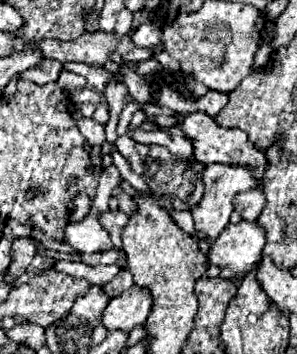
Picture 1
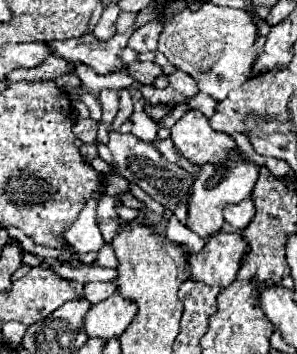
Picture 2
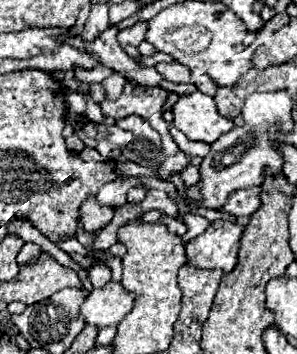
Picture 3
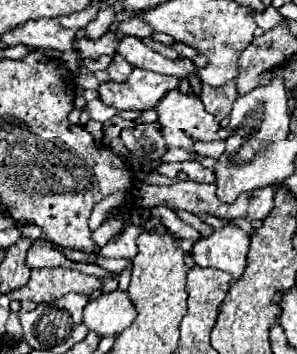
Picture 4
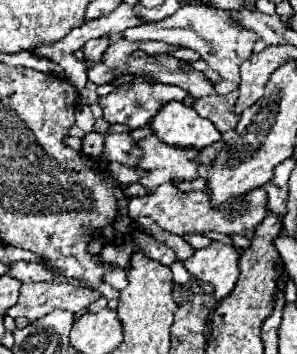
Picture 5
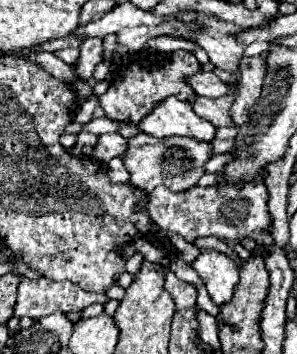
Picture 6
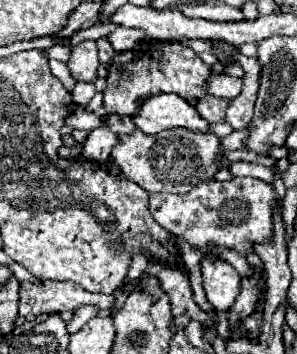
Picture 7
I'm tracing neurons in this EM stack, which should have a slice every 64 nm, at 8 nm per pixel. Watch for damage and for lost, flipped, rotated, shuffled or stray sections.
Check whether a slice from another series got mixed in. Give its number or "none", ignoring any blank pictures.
none

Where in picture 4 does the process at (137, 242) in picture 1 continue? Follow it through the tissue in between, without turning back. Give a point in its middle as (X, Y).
(158, 282)

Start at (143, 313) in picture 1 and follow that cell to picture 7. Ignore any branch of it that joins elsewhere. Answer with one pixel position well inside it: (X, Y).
(89, 350)

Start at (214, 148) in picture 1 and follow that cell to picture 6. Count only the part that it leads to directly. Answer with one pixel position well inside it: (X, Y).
(173, 117)

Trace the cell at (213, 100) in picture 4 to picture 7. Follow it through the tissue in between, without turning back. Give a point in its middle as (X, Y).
(212, 110)

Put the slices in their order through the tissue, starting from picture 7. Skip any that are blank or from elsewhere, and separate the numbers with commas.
7, 6, 5, 4, 3, 2, 1

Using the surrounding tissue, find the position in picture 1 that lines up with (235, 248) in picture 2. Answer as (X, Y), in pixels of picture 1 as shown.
(246, 241)

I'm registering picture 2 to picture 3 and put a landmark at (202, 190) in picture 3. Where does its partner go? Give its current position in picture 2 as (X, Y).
(198, 205)

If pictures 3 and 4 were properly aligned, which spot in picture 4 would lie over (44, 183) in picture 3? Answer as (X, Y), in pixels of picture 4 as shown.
(70, 175)

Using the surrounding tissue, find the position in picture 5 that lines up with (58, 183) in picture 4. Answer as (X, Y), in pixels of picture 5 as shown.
(45, 200)

